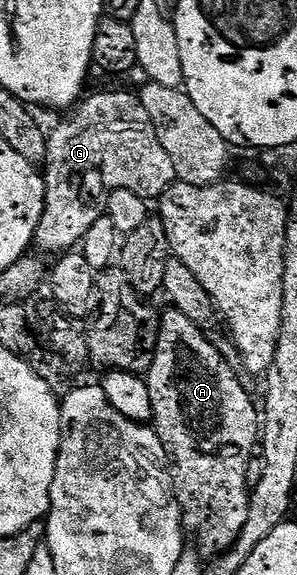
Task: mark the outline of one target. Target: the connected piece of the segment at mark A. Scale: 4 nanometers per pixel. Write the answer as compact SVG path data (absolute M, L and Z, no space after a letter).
M168 307L166 311L167 313L164 311L162 315L160 315L159 337L157 338L157 346L155 347L155 357L151 363L151 368L145 373L147 389L149 390L149 402L153 402L151 420L153 421L155 433L161 438L163 449L167 451L171 483L175 490L175 499L179 501L179 510L183 514L183 527L186 535L190 537L190 539L191 536L195 539L196 545L194 544L194 547L197 549L200 557L208 558L207 556L211 556L210 558L218 558L234 547L249 512L251 489L247 487L247 474L249 472L249 462L253 459L253 453L256 451L259 442L261 416L257 411L256 401L255 404L251 401L250 394L243 389L242 382L235 377L236 369L220 354L215 343L185 314L181 314L181 310Z

